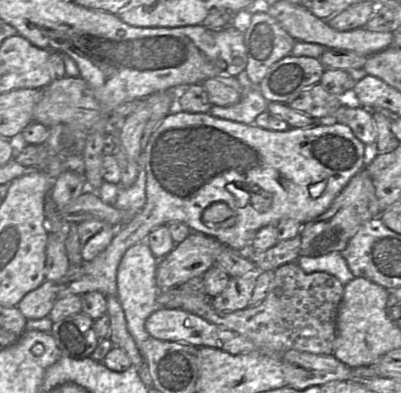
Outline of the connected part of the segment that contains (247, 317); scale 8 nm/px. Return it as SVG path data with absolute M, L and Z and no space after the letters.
M297 262L277 268L273 273L270 291L256 306L234 312L214 309L208 296L192 295L180 287L161 290L158 308L181 309L233 331L253 342L261 351L282 353L297 350L319 355L333 354L336 338L336 320L344 285L326 272L306 274Z

